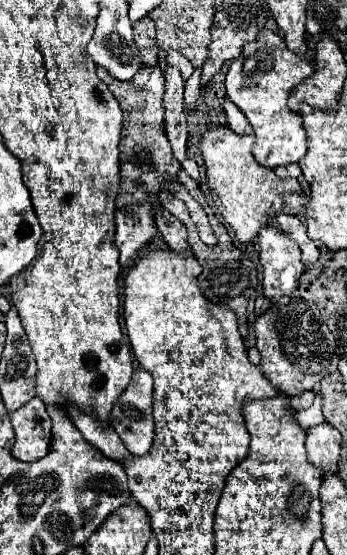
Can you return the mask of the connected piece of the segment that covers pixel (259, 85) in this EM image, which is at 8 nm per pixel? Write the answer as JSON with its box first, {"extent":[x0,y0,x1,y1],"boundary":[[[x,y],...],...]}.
{"extent":[224,28,314,168],"boundary":[[[268,28],[258,34],[258,40],[246,44],[240,58],[236,58],[228,68],[224,82],[226,94],[252,124],[256,134],[252,154],[266,168],[278,168],[284,164],[300,162],[308,152],[308,136],[302,124],[302,116],[294,114],[288,108],[288,98],[290,92],[304,80],[304,76],[308,78],[310,74],[314,74],[310,64],[290,52],[284,40]]]}

